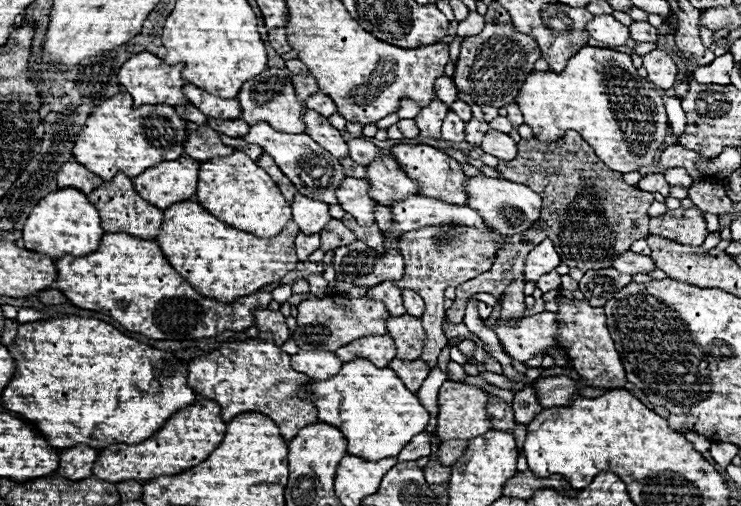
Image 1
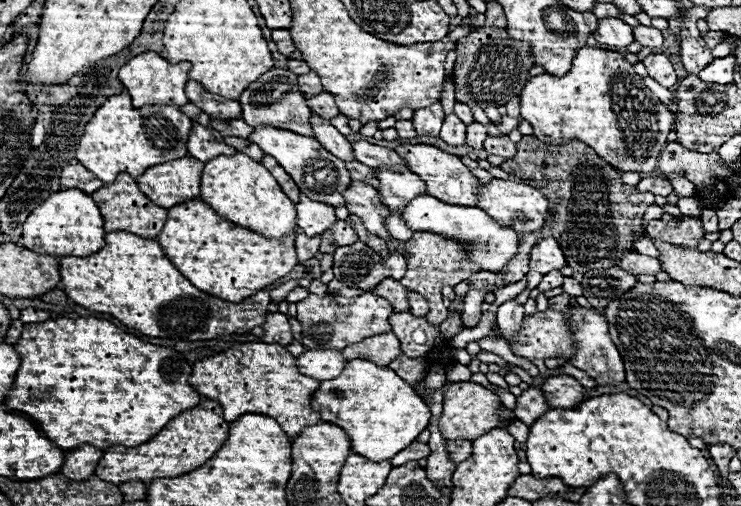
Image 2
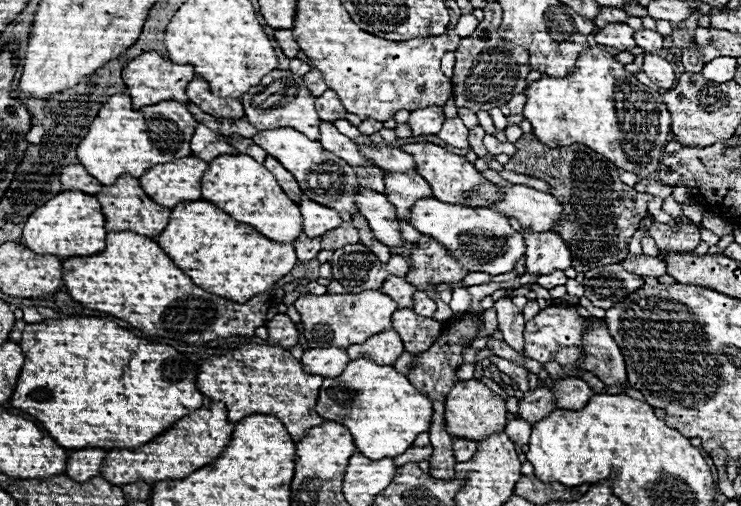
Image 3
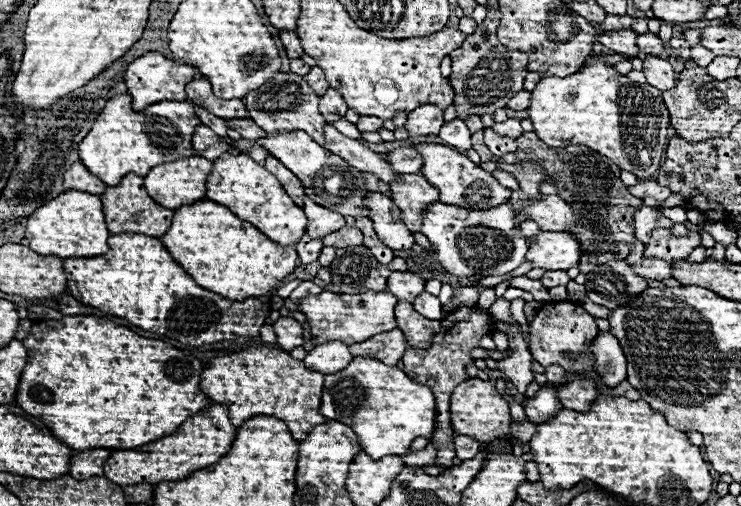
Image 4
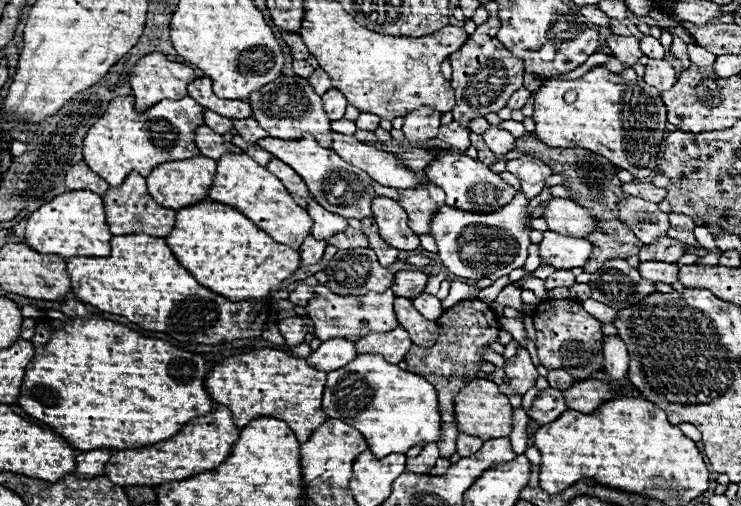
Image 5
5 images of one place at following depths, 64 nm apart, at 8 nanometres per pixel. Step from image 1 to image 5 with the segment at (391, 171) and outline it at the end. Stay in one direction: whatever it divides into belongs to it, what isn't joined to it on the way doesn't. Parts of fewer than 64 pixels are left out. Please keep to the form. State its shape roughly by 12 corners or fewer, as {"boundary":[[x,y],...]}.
{"boundary":[[438,186],[398,190],[400,206],[416,234],[430,234],[444,204]]}

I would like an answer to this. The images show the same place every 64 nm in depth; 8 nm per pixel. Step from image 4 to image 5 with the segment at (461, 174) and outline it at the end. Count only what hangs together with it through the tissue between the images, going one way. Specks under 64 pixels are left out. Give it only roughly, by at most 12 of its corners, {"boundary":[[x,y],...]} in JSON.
{"boundary":[[440,150],[424,170],[446,206],[490,214],[516,190],[466,154]]}

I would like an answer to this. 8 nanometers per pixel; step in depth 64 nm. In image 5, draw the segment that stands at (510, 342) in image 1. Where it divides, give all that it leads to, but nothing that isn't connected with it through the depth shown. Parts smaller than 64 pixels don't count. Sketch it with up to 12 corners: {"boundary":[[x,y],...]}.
{"boundary":[[544,300],[536,350],[574,380],[602,372],[602,322],[576,300]]}

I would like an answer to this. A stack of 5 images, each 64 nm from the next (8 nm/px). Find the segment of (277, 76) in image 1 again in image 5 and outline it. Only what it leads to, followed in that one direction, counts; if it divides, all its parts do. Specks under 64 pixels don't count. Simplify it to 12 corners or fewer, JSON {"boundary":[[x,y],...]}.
{"boundary":[[282,74],[248,100],[272,138],[332,144],[306,78]]}

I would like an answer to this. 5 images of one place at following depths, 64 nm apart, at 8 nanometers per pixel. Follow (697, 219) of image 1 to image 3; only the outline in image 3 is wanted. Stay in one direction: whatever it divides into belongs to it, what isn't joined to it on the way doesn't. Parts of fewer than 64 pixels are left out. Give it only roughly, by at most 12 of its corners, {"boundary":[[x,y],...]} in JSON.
{"boundary":[[652,222],[660,256],[688,254],[700,244],[700,226]]}

